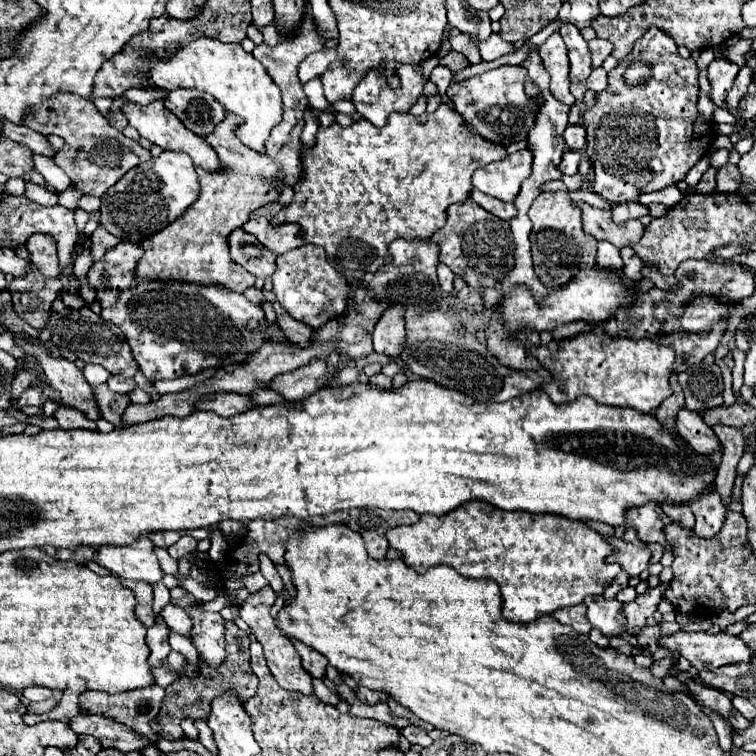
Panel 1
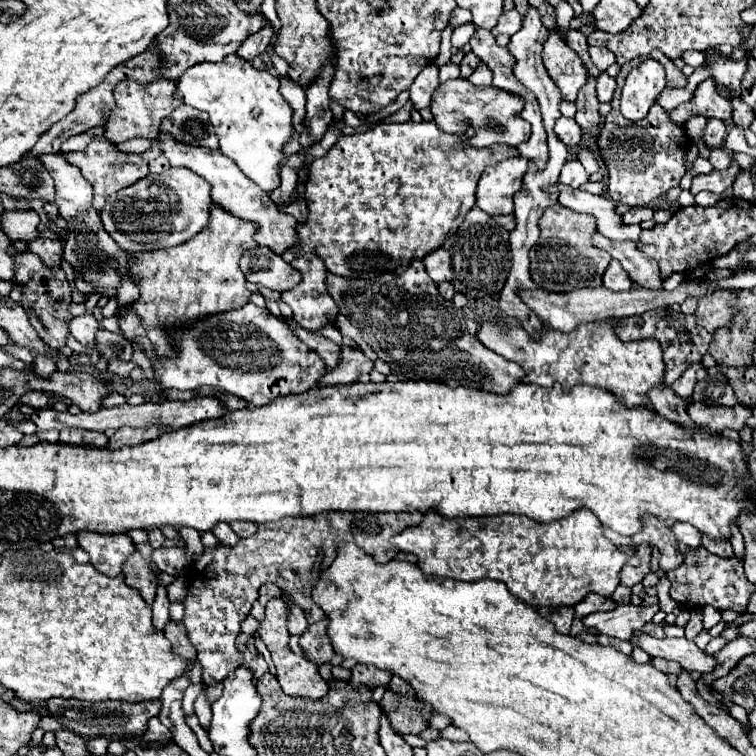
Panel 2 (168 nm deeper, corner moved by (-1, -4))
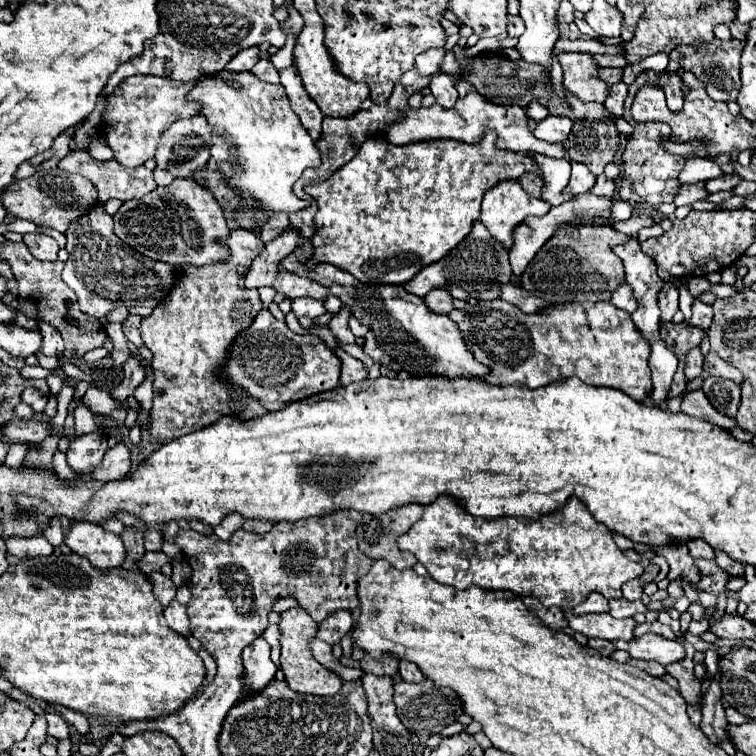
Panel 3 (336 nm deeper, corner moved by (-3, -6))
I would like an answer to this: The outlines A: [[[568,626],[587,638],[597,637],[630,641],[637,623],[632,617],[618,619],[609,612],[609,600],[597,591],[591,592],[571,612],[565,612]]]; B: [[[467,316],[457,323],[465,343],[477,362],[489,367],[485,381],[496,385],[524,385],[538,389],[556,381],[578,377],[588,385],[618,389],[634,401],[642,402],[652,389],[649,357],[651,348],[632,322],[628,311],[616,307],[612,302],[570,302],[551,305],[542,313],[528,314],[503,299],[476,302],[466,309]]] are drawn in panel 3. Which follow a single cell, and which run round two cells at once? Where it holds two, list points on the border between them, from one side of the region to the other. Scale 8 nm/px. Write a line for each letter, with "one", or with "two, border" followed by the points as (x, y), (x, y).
A: two, border (570, 612), (576, 615), (608, 612)
B: one

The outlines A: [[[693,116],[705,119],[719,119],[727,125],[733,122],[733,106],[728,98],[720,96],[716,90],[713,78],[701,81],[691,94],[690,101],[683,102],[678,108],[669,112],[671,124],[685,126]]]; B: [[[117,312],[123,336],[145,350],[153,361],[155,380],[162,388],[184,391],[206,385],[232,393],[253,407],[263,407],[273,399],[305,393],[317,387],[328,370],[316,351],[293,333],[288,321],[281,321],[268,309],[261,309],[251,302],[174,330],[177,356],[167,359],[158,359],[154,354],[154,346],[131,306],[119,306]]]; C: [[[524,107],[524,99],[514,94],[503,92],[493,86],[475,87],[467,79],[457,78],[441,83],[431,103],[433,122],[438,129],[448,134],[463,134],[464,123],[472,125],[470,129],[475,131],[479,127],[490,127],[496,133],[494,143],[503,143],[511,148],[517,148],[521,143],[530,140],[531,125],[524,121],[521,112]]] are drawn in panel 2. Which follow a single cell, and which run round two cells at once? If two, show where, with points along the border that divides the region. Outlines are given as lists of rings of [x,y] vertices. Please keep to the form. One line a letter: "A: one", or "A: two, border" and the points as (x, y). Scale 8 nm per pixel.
A: one
B: one
C: one

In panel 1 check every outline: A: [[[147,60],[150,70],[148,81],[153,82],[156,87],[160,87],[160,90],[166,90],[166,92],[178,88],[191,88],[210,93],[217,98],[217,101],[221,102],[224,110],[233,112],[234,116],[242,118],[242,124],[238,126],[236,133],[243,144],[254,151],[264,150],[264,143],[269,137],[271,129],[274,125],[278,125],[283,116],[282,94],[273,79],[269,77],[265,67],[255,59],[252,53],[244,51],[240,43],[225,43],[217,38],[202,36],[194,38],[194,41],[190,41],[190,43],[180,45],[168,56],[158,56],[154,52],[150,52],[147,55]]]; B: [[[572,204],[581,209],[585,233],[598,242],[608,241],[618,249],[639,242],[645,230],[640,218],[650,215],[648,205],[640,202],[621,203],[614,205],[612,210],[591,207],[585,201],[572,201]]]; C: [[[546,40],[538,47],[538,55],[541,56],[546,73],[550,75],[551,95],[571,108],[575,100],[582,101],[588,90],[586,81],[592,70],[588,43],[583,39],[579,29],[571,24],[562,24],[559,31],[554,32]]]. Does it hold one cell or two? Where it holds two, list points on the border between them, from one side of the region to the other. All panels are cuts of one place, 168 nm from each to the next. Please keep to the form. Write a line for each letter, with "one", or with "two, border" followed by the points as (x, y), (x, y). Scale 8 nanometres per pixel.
A: one
B: two, border (612, 210), (611, 219), (615, 223), (622, 223), (634, 218), (639, 220)
C: two, border (558, 32), (566, 46), (569, 62), (567, 73), (569, 91), (575, 99)

